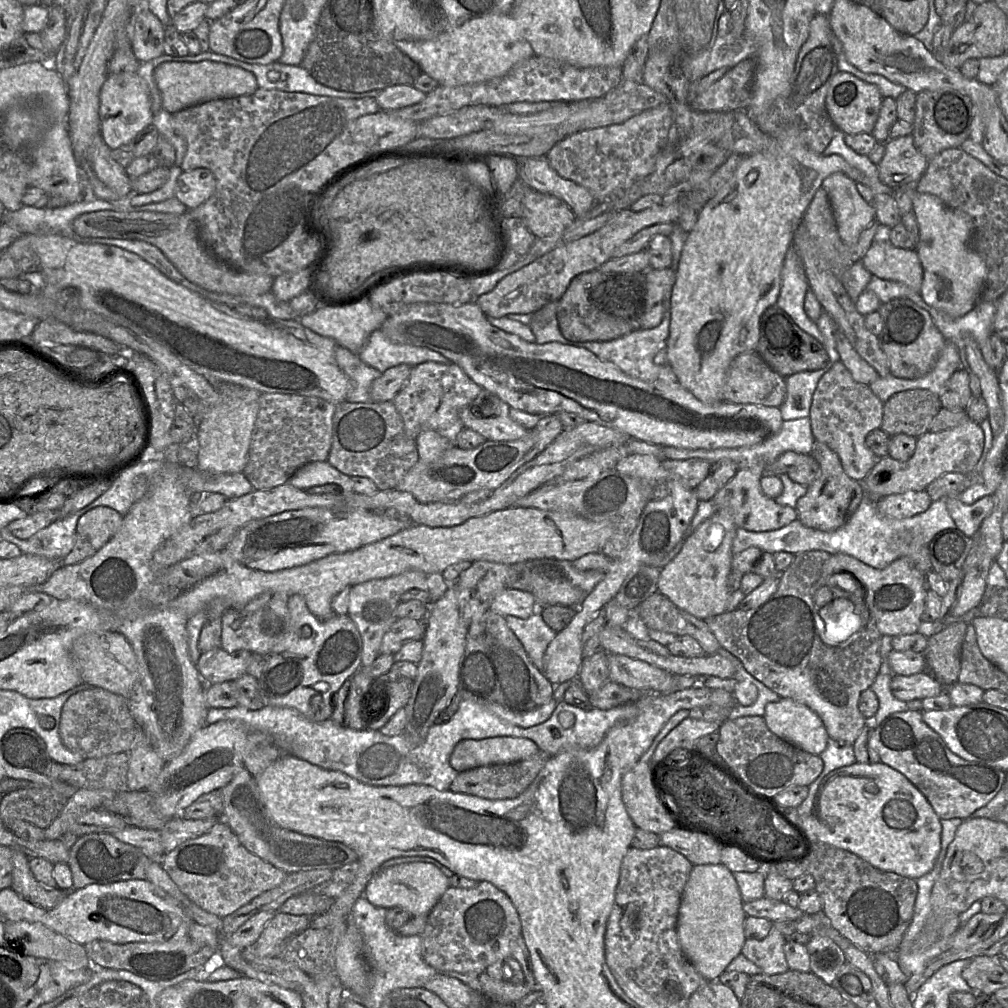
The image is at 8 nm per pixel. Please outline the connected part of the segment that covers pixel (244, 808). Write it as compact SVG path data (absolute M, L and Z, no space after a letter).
M245 768L221 788L221 794L223 812L220 821L230 827L249 852L288 874L312 869L335 870L358 859L355 850L342 843L302 835L276 825L260 805L254 779Z

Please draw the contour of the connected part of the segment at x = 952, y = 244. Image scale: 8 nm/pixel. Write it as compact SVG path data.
M914 191L913 209L918 228L917 253L923 267L921 296L926 304L947 314L960 318L978 304L986 280L984 260L969 247L974 230L973 218L967 213L946 206L938 197Z

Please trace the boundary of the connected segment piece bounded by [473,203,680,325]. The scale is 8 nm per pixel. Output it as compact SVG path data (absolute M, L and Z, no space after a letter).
M679 203L660 204L639 212L629 209L612 210L608 221L595 232L558 245L532 263L506 276L493 290L474 298L473 301L488 317L506 316L529 325L532 315L547 303L559 300L576 276L598 270L602 264L614 258L615 251L640 230L656 224L676 223L679 214Z

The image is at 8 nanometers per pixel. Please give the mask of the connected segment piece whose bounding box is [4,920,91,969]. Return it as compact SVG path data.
M4 921L5 937L19 951L63 963L69 968L86 968L91 961L83 945L40 922Z

